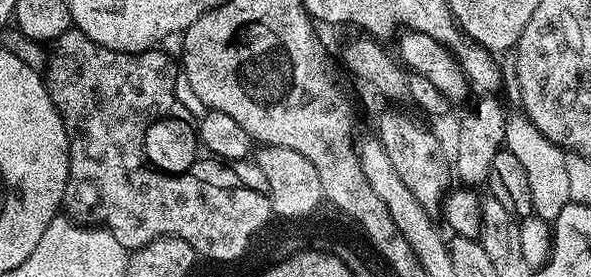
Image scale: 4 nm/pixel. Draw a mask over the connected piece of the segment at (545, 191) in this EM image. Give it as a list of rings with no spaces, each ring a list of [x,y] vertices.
[[[516,110],[509,113],[505,122],[505,140],[503,145],[516,156],[528,175],[531,189],[532,206],[535,217],[552,222],[556,215],[570,202],[570,185],[568,159],[565,151],[547,139],[539,129],[530,122],[525,113]]]

